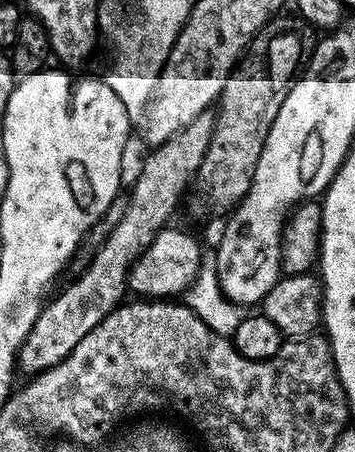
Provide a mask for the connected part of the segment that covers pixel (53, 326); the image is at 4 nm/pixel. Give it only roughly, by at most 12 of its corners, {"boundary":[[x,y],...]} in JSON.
{"boundary":[[215,110],[150,151],[125,216],[37,316],[17,366],[42,374],[124,301],[213,140]]}

